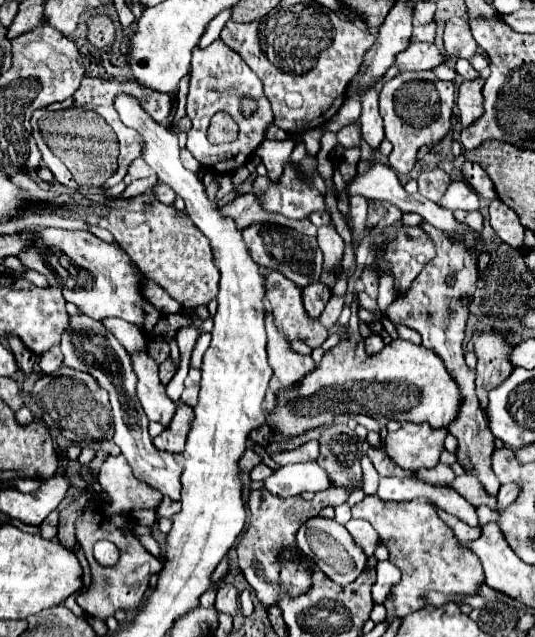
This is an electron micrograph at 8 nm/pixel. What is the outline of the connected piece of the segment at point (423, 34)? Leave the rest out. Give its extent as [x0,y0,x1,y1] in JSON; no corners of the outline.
[411,23,435,43]

